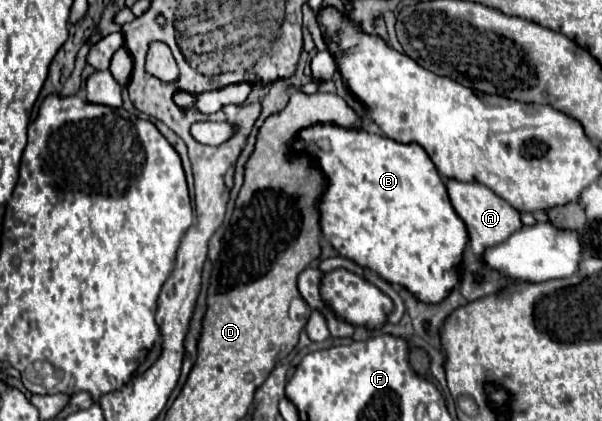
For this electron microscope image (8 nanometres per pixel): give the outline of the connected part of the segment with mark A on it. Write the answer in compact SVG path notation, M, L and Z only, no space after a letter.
M447 180L445 188L447 188L449 200L453 204L453 210L457 212L457 216L467 226L469 248L471 248L471 252L477 258L481 258L481 254L483 254L485 248L505 242L515 230L519 230L523 226L521 220L519 220L519 212L515 208L511 208L511 204L507 204L495 192L491 192L487 186L469 184L469 182L465 184L465 182L459 182L459 180Z

